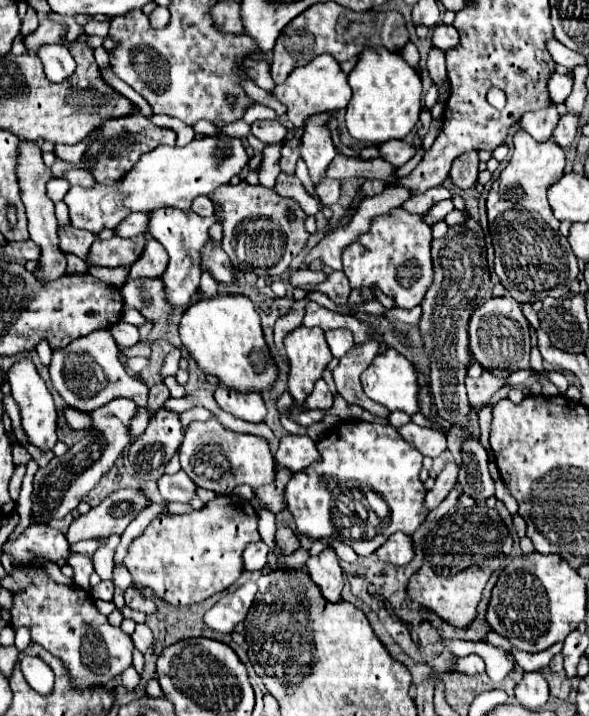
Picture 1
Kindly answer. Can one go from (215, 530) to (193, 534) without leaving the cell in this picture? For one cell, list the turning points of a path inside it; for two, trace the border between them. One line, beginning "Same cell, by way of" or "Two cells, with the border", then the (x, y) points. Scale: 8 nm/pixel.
Same cell, by way of (206, 538)

